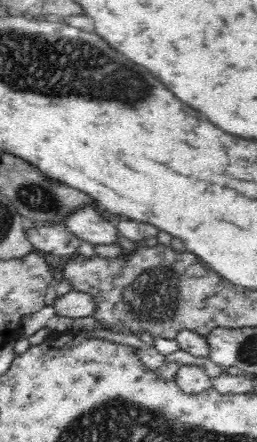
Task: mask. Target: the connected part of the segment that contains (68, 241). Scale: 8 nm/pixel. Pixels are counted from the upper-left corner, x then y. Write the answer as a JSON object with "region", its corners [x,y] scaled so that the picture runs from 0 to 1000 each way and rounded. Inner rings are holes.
{"region":[[[230,507],[113,520],[105,536],[128,561],[218,579],[292,575],[319,548]]]}

